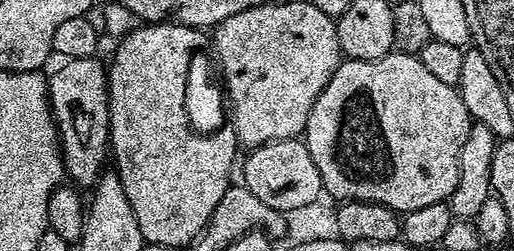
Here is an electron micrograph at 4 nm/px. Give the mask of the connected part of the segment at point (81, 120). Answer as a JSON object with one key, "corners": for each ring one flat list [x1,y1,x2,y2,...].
{"corners":[[99,56,86,59,67,59,48,77,48,106,52,109,52,119,60,135,60,151,64,154,64,172,77,186,91,187,96,184,105,168,104,157,109,156,108,140,108,71]]}

